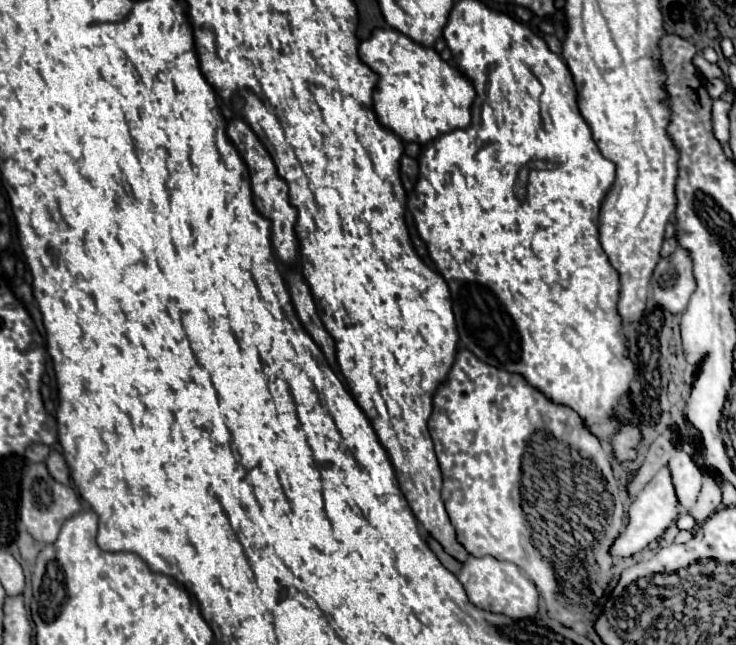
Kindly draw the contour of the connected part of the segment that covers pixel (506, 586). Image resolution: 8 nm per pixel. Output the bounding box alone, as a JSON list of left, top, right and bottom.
[457,556,539,620]

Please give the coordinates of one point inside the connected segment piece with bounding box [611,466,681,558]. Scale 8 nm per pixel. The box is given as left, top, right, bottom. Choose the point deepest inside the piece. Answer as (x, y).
(657, 507)

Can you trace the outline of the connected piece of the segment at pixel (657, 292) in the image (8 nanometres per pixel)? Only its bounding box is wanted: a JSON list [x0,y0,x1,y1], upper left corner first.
[651,248,695,314]

